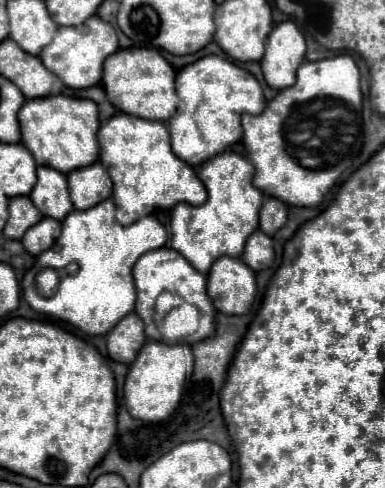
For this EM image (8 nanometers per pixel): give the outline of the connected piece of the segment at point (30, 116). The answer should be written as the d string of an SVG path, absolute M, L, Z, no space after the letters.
M48 95L28 99L18 111L22 143L30 149L38 165L70 173L98 161L98 107L90 99L78 99L68 95Z

